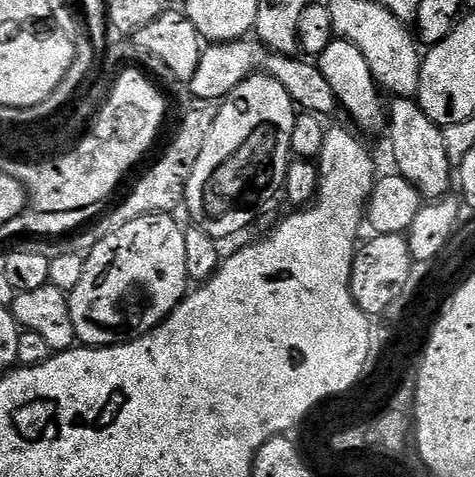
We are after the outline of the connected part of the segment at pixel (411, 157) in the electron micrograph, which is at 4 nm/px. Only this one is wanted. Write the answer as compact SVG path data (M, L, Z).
M398 97L392 100L392 105L388 106L388 128L389 135L393 145L393 159L397 162L396 169L400 176L406 178L407 181L414 183L424 200L439 200L450 192L450 185L453 185L453 166L451 165L448 155L446 140L443 135L442 126L433 123L424 111L418 105L414 98Z

